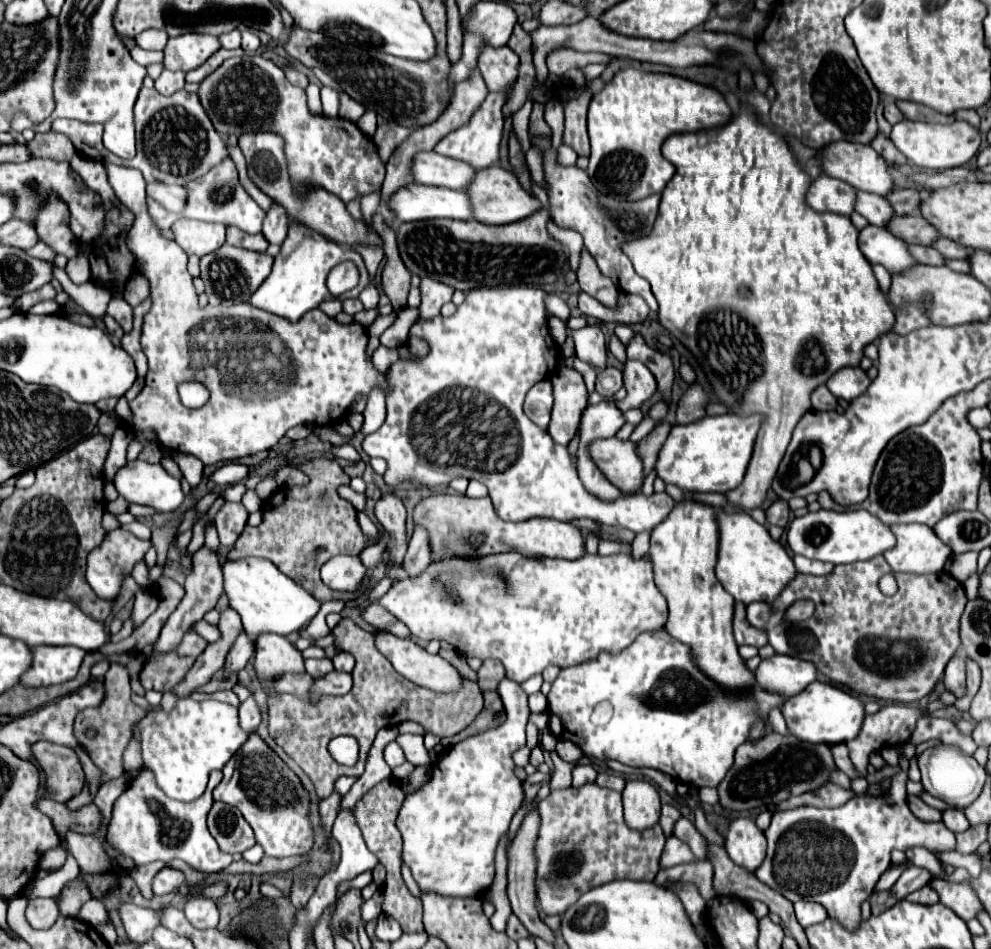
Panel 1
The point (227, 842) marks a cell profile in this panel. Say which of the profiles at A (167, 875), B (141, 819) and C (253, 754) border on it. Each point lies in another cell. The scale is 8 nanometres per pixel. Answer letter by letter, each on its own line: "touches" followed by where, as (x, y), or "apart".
A: apart
B: touches (213, 836)
C: touches (242, 815)

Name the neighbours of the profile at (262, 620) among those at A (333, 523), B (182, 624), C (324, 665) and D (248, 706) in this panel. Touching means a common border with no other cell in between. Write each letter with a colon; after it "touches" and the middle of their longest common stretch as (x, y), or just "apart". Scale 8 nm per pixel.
A: touches (280, 571)
B: touches (222, 578)
C: apart
D: apart

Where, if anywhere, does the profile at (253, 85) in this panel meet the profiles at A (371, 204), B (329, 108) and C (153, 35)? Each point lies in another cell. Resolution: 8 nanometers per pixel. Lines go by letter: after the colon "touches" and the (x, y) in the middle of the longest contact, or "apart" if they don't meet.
A: touches (371, 192)
B: touches (329, 116)
C: apart

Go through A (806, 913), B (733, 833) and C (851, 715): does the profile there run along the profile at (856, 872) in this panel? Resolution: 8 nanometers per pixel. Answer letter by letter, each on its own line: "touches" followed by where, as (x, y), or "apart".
A: touches (815, 902)
B: touches (766, 852)
C: apart

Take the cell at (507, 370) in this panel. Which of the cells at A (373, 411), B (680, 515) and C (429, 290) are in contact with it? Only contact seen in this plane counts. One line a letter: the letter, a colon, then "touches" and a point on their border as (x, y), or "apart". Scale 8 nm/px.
A: touches (385, 417)
B: touches (663, 520)
C: touches (430, 318)

